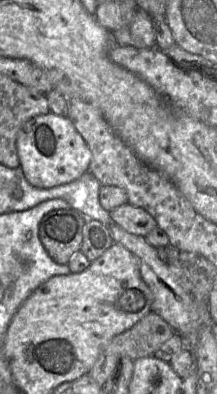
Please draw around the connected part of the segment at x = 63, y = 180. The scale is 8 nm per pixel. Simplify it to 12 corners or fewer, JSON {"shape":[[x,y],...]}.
{"shape":[[49,111],[18,132],[33,187],[89,172],[91,151],[69,117]]}

